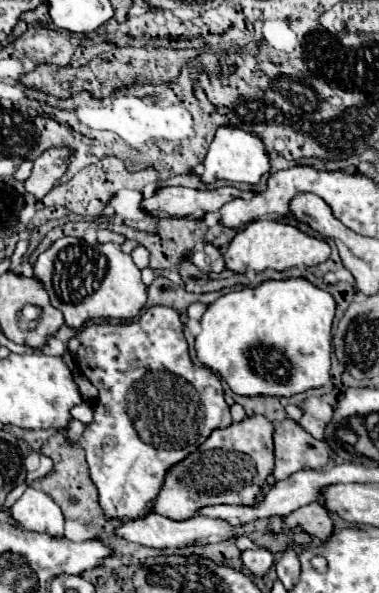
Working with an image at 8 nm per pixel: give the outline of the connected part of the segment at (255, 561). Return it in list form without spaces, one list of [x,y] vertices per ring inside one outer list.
[[[254,548],[254,550],[244,550],[242,552],[242,562],[252,574],[262,576],[274,564],[274,556],[266,548]]]

